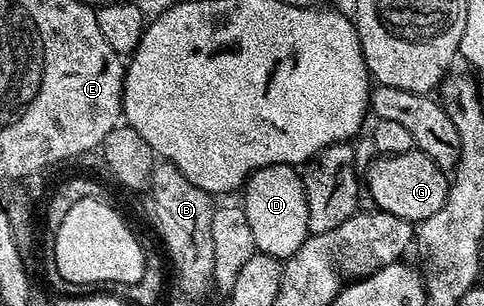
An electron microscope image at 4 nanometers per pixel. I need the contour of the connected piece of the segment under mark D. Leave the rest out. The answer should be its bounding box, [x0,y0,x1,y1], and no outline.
[241,165,309,259]

